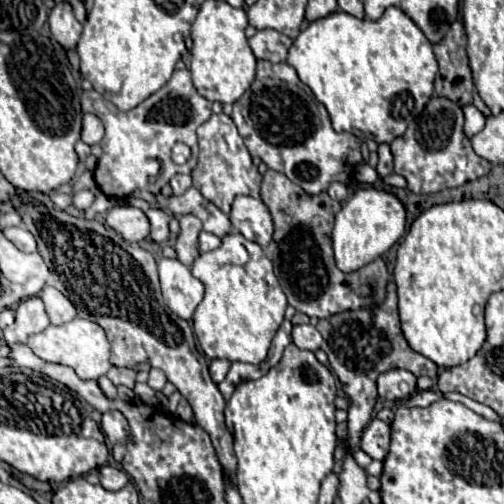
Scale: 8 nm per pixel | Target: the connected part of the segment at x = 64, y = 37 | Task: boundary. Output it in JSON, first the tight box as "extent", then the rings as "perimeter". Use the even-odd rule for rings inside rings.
{"extent":[49,2,83,50],"perimeter":[[[61,2],[51,10],[49,26],[51,26],[51,34],[55,36],[55,40],[65,50],[75,50],[77,48],[77,42],[79,42],[79,36],[83,32],[83,26],[73,16],[69,2]]]}

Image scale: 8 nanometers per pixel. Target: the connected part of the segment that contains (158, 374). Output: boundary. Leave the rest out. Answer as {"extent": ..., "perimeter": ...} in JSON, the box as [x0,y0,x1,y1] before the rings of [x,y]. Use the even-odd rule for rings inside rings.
{"extent":[147,368,167,390],"perimeter":[[[151,368],[151,372],[149,372],[149,382],[147,382],[147,384],[149,384],[153,390],[163,390],[165,382],[167,382],[165,374],[163,374],[161,370],[157,370],[157,368]]]}

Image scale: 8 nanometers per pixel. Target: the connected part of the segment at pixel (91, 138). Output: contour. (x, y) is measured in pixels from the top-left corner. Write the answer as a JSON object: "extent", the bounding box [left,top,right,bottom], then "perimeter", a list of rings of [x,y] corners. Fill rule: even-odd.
{"extent":[81,114,103,144],"perimeter":[[[83,114],[83,130],[81,130],[81,140],[91,144],[101,142],[103,138],[103,124],[95,114]]]}

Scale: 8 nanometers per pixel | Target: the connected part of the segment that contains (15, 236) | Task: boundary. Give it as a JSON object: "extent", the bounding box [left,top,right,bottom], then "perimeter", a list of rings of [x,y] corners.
{"extent":[3,226,37,252],"perimeter":[[[11,226],[11,228],[5,228],[3,234],[5,234],[19,250],[23,250],[23,252],[35,252],[35,250],[37,250],[35,236],[33,236],[29,230],[25,230],[25,228],[15,228],[15,226]]]}

